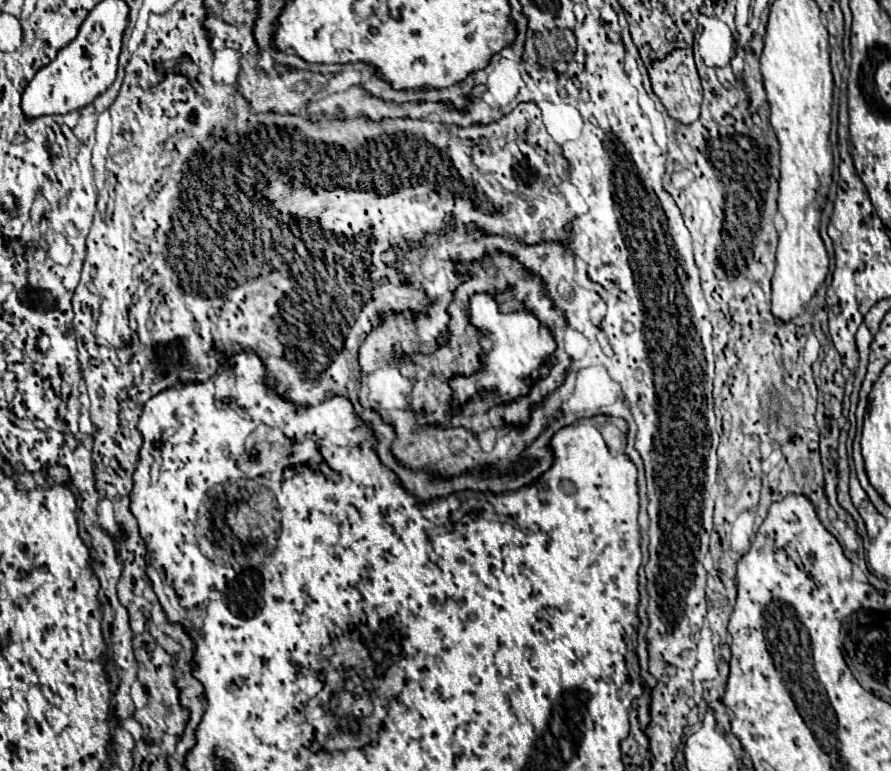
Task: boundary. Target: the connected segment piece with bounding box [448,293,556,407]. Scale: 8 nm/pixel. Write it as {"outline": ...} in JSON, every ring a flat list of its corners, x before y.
{"outline":[[474,293,468,301,468,315,470,323,482,331,484,339,492,341,492,349,480,355,482,369,472,375,458,375,448,381,452,389,452,405,460,407,470,399,484,395,494,399,500,405,508,405,510,401,528,395,534,381,544,379,550,375,550,359,556,351,554,335,548,327,544,327,538,317,530,311,514,311,514,313,500,313,498,303,488,293]]}

